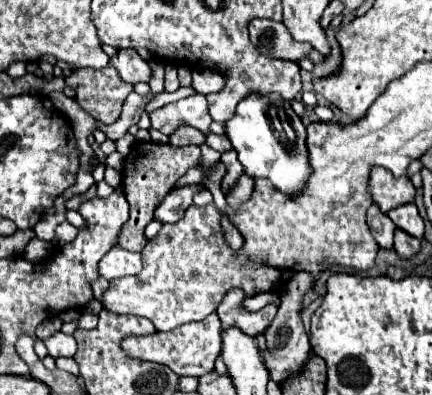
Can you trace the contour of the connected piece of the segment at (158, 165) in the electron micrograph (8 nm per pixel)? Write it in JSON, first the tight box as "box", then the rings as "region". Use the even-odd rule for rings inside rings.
{"box":[116,141,200,251],"region":[[[136,141],[124,159],[124,171],[122,171],[122,191],[126,195],[126,201],[130,203],[130,217],[124,223],[124,227],[118,233],[116,247],[128,249],[128,251],[142,251],[148,243],[148,237],[144,235],[146,225],[154,219],[156,207],[162,203],[162,199],[176,187],[178,179],[192,167],[198,167],[200,163],[200,147],[198,145],[186,145],[186,147],[174,147],[170,143],[154,143],[154,141]]]}

